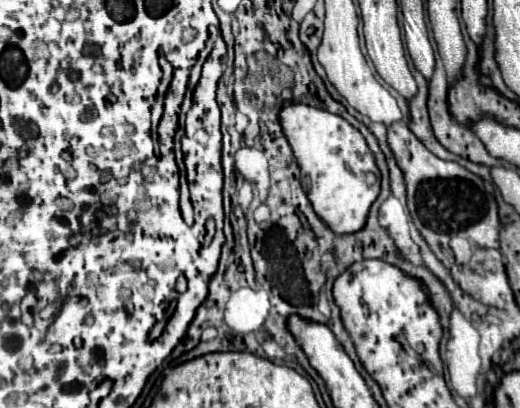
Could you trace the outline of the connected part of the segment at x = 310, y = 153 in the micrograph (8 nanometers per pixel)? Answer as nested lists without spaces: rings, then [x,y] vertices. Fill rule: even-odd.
[[[287,103],[279,113],[279,121],[295,153],[301,175],[309,177],[307,197],[319,219],[335,233],[355,233],[361,229],[371,203],[379,195],[381,183],[379,169],[363,135],[343,117],[305,103]]]

